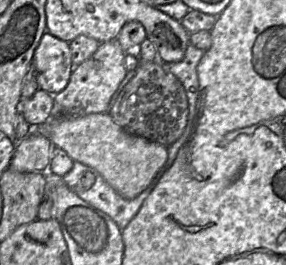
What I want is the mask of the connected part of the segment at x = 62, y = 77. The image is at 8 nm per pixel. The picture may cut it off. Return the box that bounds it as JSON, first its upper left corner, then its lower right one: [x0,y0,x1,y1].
[32,32,74,95]

